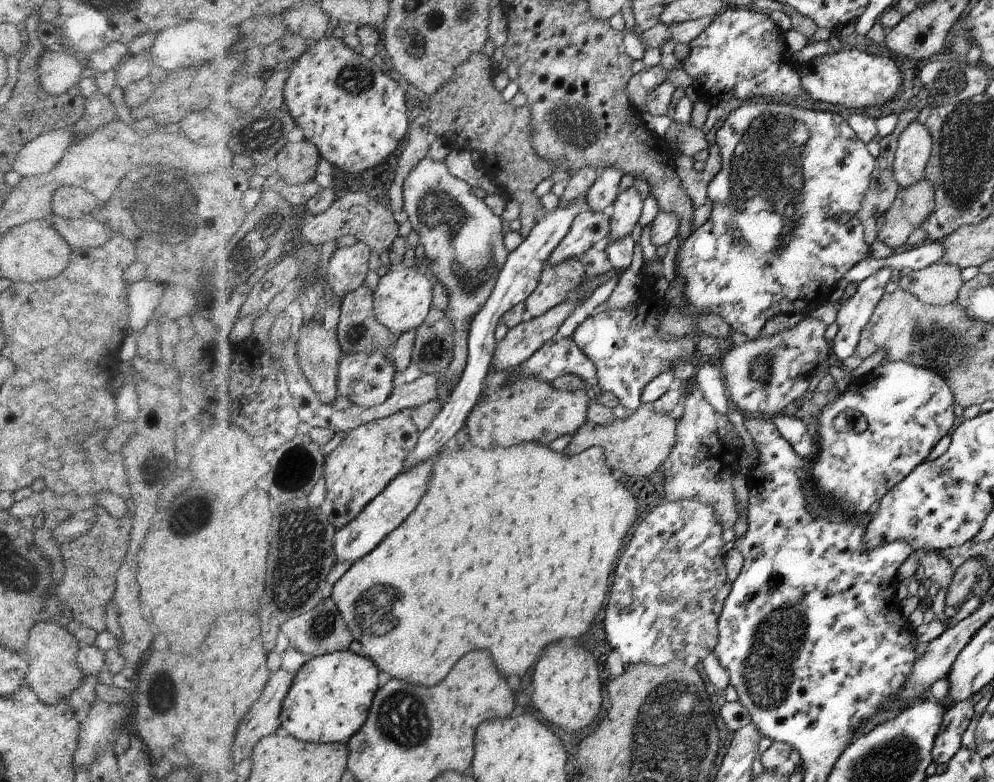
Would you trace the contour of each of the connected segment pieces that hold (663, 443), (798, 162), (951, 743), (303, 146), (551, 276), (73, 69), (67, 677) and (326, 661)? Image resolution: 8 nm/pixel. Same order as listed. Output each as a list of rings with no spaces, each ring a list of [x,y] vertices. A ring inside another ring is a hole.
[[[642,403],[636,411],[630,412],[626,420],[612,418],[609,425],[595,425],[586,421],[572,436],[563,452],[567,457],[576,456],[590,447],[600,447],[605,451],[606,462],[616,473],[628,476],[652,477],[665,462],[675,443],[679,411],[673,414],[656,413],[652,403]]]
[[[755,99],[750,104],[740,106],[730,112],[726,120],[724,120],[722,128],[717,132],[717,144],[718,150],[720,150],[720,158],[722,158],[722,166],[720,172],[708,184],[708,198],[712,202],[712,214],[710,214],[706,224],[700,226],[698,230],[692,231],[692,234],[688,236],[688,240],[676,252],[675,276],[685,283],[683,296],[686,301],[689,301],[689,305],[685,309],[668,303],[666,312],[663,312],[661,318],[658,318],[658,320],[661,320],[661,338],[666,341],[676,341],[686,335],[697,337],[697,315],[703,313],[720,315],[724,322],[731,326],[731,330],[738,330],[740,334],[744,334],[749,340],[757,338],[766,322],[777,316],[795,313],[809,316],[833,295],[830,288],[834,284],[838,284],[862,260],[865,260],[867,258],[866,252],[872,251],[866,248],[868,244],[864,240],[863,226],[860,226],[860,220],[856,218],[856,212],[860,210],[864,192],[868,190],[870,185],[871,176],[876,168],[876,160],[868,152],[867,145],[850,128],[844,114],[830,112],[829,110],[818,111],[818,108],[803,108],[794,106],[794,104],[787,104],[781,100]],[[844,212],[848,212],[852,216],[848,222],[838,220],[838,216],[842,216]]]
[[[972,696],[960,700],[953,707],[944,709],[945,722],[933,744],[933,762],[946,764],[952,760],[952,757],[962,748],[960,743],[962,735],[966,732],[974,714]]]
[[[307,140],[288,142],[275,161],[274,167],[288,185],[308,184],[315,180],[319,149]]]
[[[574,256],[543,268],[538,286],[525,300],[525,306],[534,319],[558,306],[567,298],[570,290],[583,282],[585,270],[579,258]]]
[[[45,51],[37,71],[43,89],[52,95],[67,93],[82,79],[82,66],[73,55],[65,52]]]
[[[36,622],[30,628],[24,654],[27,656],[27,674],[25,684],[30,686],[40,702],[54,705],[69,699],[74,690],[82,684],[84,672],[76,663],[76,654],[81,647],[78,640],[68,632],[68,628],[58,622]]]
[[[336,651],[308,658],[285,700],[282,720],[289,734],[311,743],[347,743],[362,730],[380,688],[381,668],[363,653]]]

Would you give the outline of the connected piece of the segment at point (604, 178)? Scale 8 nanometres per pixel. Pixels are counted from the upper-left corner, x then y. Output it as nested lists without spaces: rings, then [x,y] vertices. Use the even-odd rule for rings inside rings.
[[[614,166],[599,170],[598,178],[586,193],[588,209],[592,212],[603,212],[606,206],[613,204],[618,197],[622,177],[620,170],[616,170]]]

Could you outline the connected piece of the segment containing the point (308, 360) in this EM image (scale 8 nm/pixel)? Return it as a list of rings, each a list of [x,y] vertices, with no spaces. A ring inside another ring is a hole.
[[[311,322],[301,330],[301,338],[298,341],[299,362],[303,368],[304,375],[307,377],[308,386],[312,386],[320,396],[322,402],[333,405],[339,398],[340,367],[343,355],[346,353],[339,339],[339,331],[326,330],[323,323]]]

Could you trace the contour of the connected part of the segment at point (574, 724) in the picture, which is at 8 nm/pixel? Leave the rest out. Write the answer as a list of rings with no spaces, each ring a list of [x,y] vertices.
[[[550,644],[538,660],[532,672],[534,684],[534,706],[542,714],[542,718],[562,730],[572,732],[588,728],[602,708],[602,688],[600,688],[600,672],[592,654],[578,646],[558,646]]]

